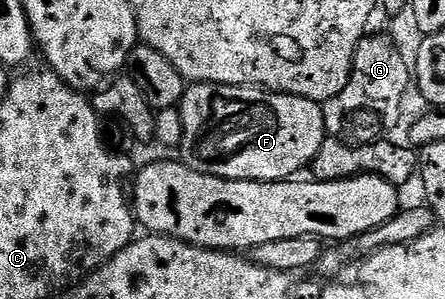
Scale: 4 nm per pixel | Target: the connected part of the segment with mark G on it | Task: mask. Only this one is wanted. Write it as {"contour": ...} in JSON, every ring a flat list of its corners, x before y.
{"contour":[[387,36,363,37,357,45,353,57,353,70,349,81,340,94,321,104,324,115,324,125,329,136,339,136,345,132,348,120,359,111,370,111,372,107,380,106,384,101,390,103,384,109,384,117,380,119,381,126,386,130,396,128,402,119,402,99,411,84,412,71,410,66,395,49]]}

